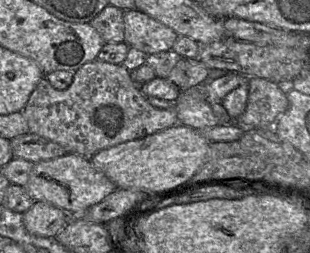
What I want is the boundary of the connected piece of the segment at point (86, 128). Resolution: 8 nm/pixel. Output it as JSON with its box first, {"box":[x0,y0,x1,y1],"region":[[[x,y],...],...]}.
{"box":[21,59,179,157],"region":[[[99,59],[87,62],[76,70],[72,83],[65,90],[55,89],[45,77],[42,78],[21,112],[28,123],[29,133],[60,144],[68,153],[84,157],[92,157],[103,149],[154,134],[179,123],[175,107],[163,109],[152,106],[123,64]]]}

